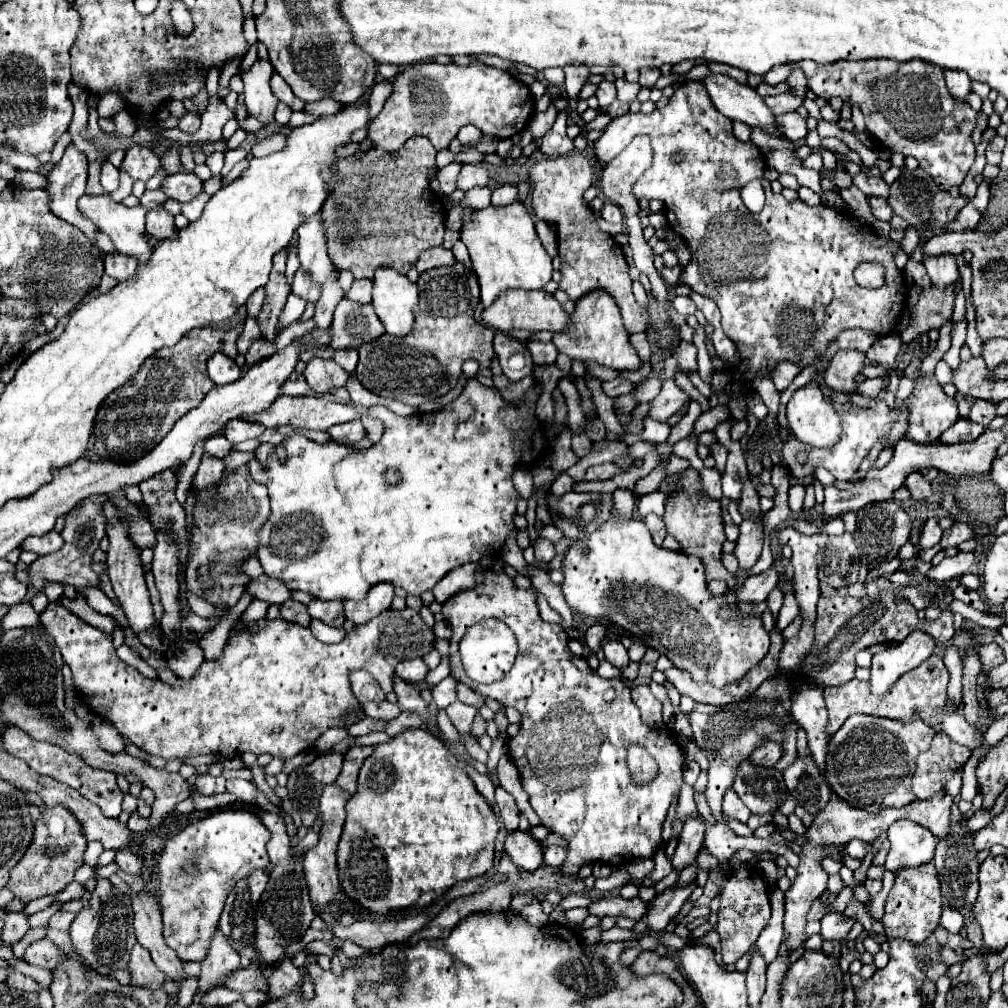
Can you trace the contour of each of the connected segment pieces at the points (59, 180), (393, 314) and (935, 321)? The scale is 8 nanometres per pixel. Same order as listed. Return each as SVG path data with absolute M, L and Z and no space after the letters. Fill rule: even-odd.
M68 144L62 160L52 168L48 176L50 182L48 194L52 198L50 210L58 218L80 228L92 242L96 242L98 228L90 220L86 220L76 206L76 200L84 194L86 178L88 178L86 154L80 152L74 144Z
M378 268L372 282L372 306L386 334L406 336L414 326L414 306L418 304L416 284L390 268Z
M924 288L918 302L910 306L910 324L900 334L904 342L912 342L920 334L926 334L932 328L940 328L946 320L950 320L954 308L954 288L938 290L938 288Z

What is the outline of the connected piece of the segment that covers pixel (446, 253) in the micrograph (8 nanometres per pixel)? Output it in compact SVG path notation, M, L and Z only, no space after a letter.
M442 246L438 248L430 248L426 252L420 254L420 260L416 262L416 270L418 272L424 272L424 270L430 270L430 268L438 268L438 266L450 266L454 262L454 254Z

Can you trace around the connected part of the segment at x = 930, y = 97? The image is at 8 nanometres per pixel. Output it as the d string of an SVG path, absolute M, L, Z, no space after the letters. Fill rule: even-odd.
M800 60L796 64L776 64L776 68L768 70L762 74L762 80L770 86L776 86L780 82L786 82L792 70L800 68L806 74L808 88L824 100L830 98L840 98L842 102L848 102L850 106L858 104L864 120L866 120L866 130L870 136L890 150L892 154L900 152L904 156L914 156L924 172L928 172L934 182L948 190L950 186L962 184L968 168L974 164L974 142L972 142L972 132L976 126L978 112L970 108L966 102L956 102L946 84L944 84L944 70L936 68L934 64L924 64L924 60L910 60L910 62L896 62L896 60L836 60L836 64L816 64L812 60Z

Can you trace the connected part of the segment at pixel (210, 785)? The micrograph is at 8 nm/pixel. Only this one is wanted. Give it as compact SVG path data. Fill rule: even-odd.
M200 774L196 780L196 790L206 794L206 796L214 796L214 794L222 794L226 778L224 776L210 776L210 774Z

